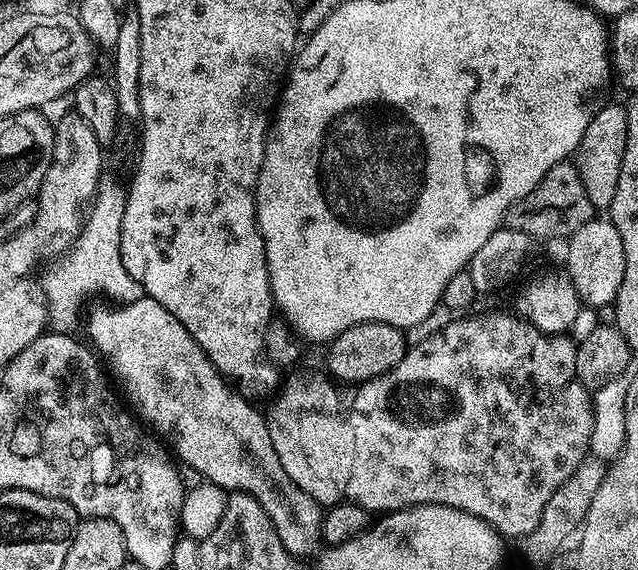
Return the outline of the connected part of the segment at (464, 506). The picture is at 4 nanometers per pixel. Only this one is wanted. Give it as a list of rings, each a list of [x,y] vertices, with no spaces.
[[[515,313],[490,314],[486,318],[473,316],[457,317],[442,332],[430,336],[430,340],[422,340],[417,346],[409,345],[404,351],[402,360],[390,368],[382,376],[359,383],[355,387],[356,395],[352,398],[352,408],[347,411],[347,420],[354,430],[355,451],[353,472],[350,474],[347,497],[357,502],[369,512],[391,512],[405,510],[407,506],[449,506],[462,512],[470,512],[470,516],[478,516],[497,534],[523,539],[524,535],[538,528],[538,520],[542,520],[542,512],[546,504],[550,504],[550,496],[574,476],[574,472],[584,463],[590,454],[590,432],[594,428],[592,415],[592,394],[587,386],[578,380],[576,371],[577,343],[571,342],[564,334],[544,334],[537,326],[530,324],[525,318]]]

